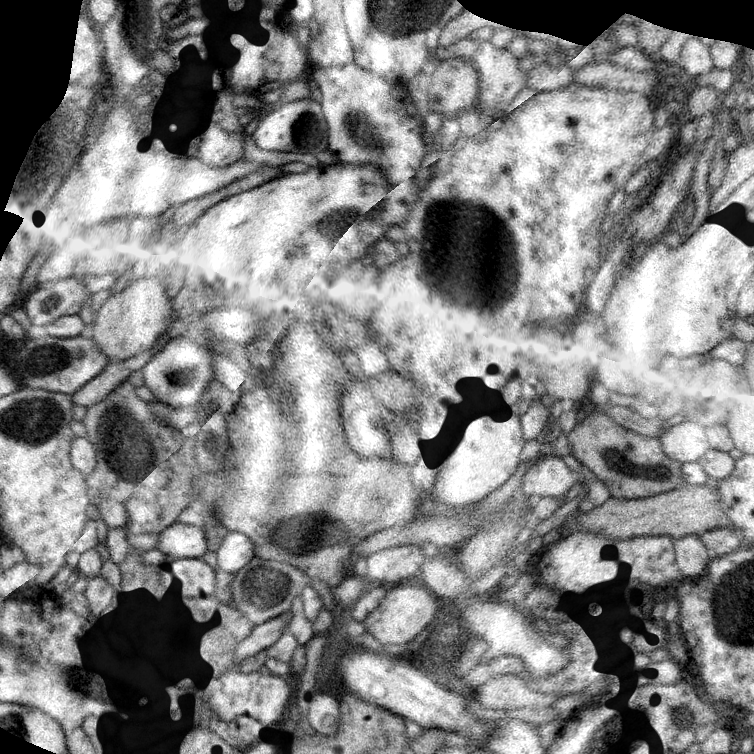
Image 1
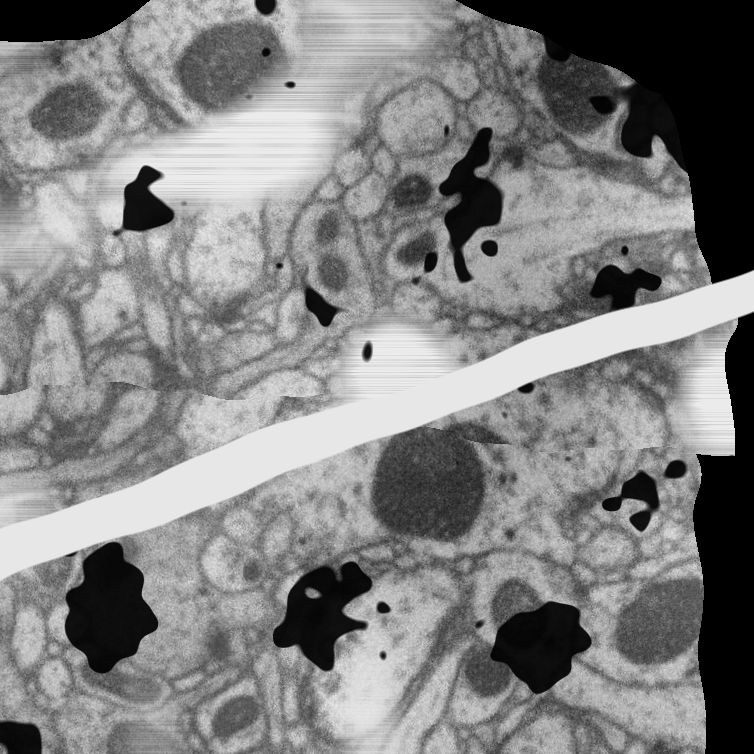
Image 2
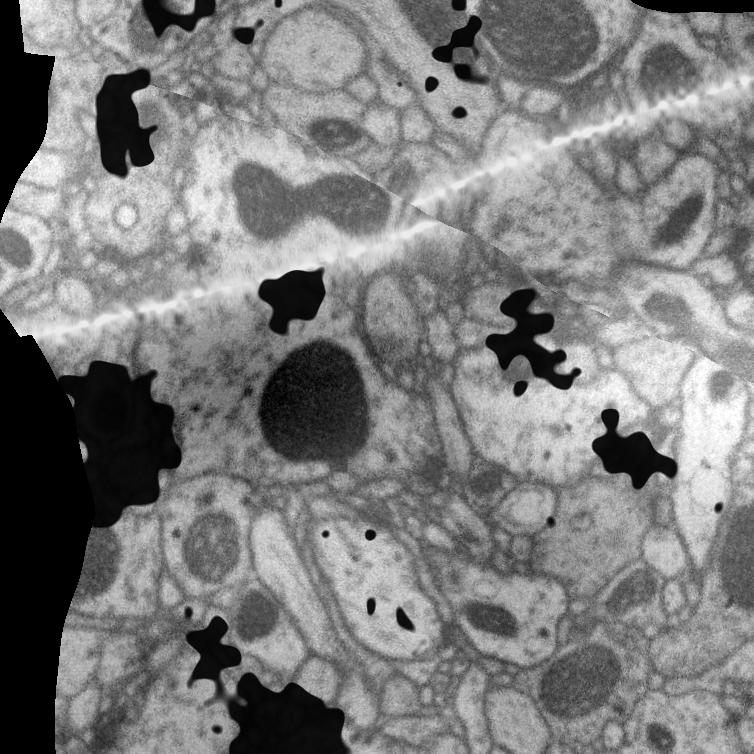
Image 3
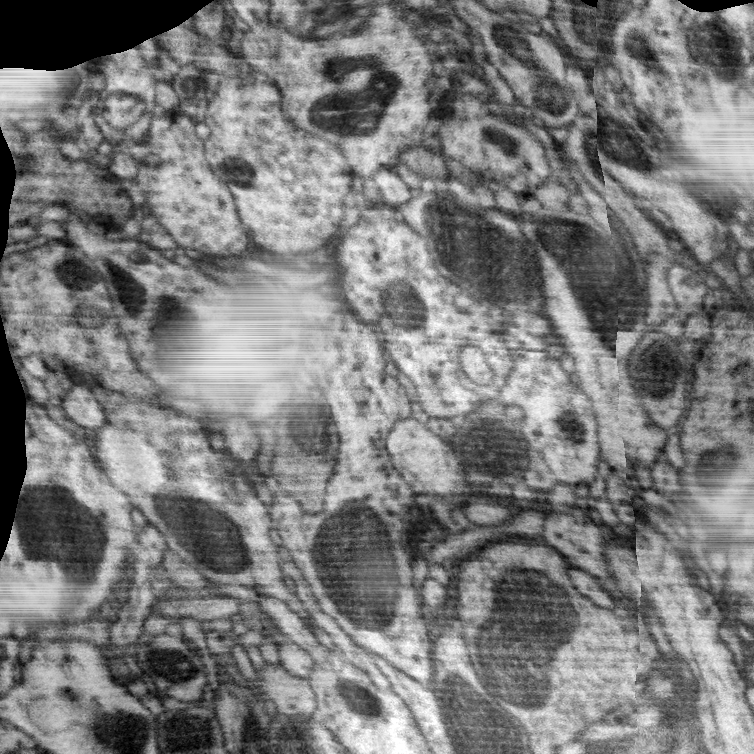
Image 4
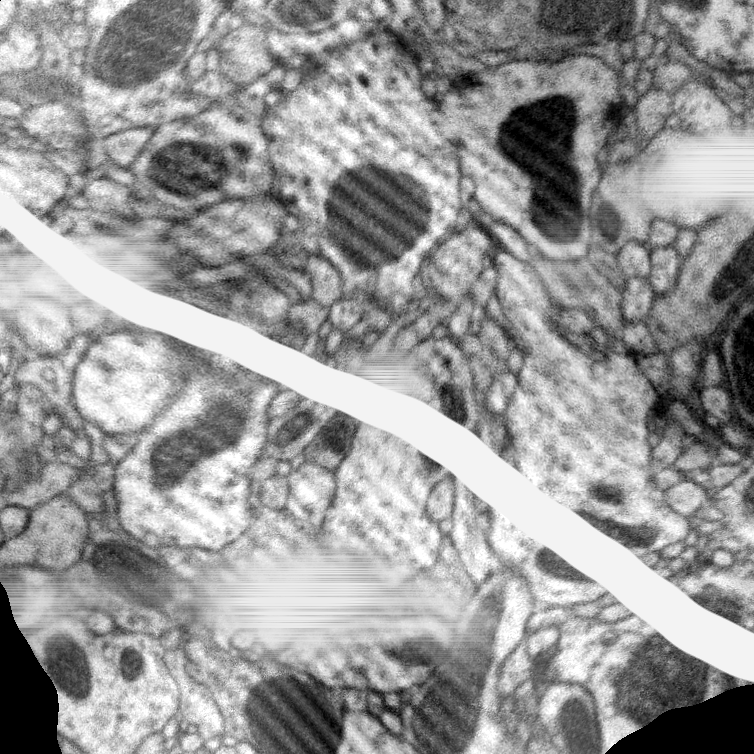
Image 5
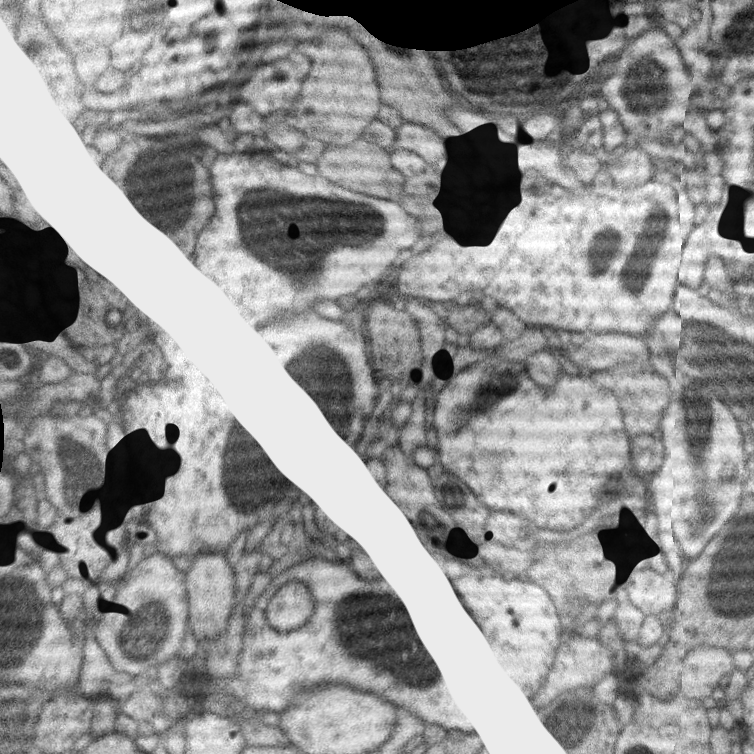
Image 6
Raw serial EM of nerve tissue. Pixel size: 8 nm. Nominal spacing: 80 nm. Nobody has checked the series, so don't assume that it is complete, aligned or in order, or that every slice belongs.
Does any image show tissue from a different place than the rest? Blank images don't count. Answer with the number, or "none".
4

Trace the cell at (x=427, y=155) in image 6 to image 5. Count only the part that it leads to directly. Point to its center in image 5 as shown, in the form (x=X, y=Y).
(x=664, y=266)

